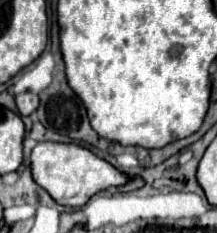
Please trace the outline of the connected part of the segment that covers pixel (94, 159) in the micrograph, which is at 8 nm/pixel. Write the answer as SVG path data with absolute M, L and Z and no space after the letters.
M44 141L38 143L30 155L32 161L32 177L34 181L44 187L52 199L66 207L82 207L92 195L104 191L108 187L126 185L132 177L110 165L108 161L94 155L90 149L76 145L76 143L52 143Z

